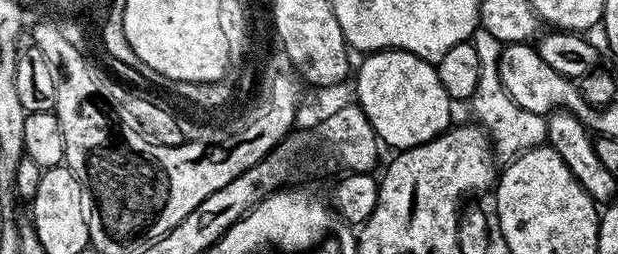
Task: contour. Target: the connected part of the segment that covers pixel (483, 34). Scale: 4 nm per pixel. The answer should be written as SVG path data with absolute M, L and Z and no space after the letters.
M477 27L471 39L473 47L478 53L480 74L475 92L469 99L469 105L473 110L476 123L490 137L490 143L494 151L496 161L501 164L508 164L524 151L530 150L533 146L542 145L546 140L546 117L542 114L529 112L523 109L513 100L505 88L502 78L499 76L499 60L503 44L491 35L487 29Z

